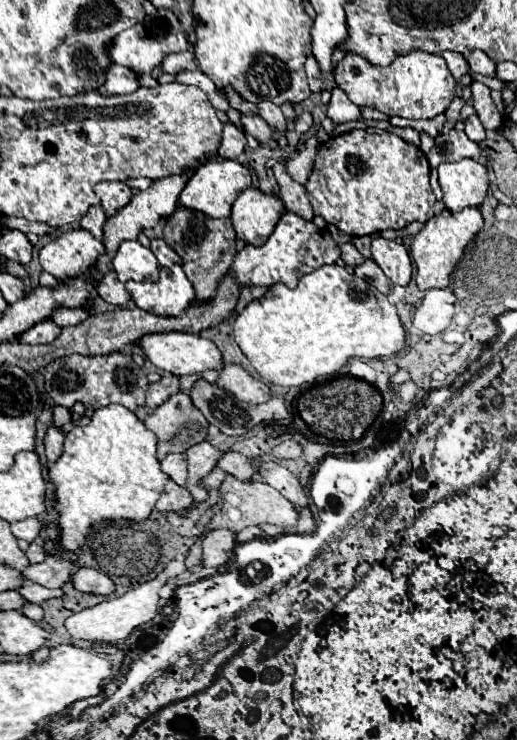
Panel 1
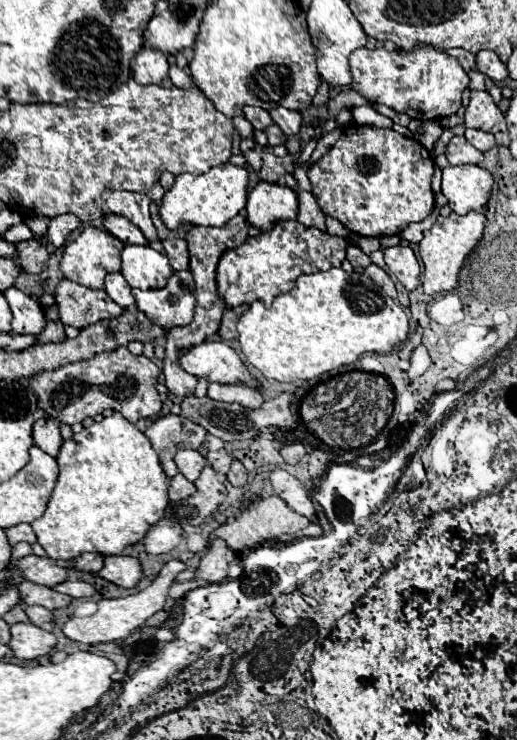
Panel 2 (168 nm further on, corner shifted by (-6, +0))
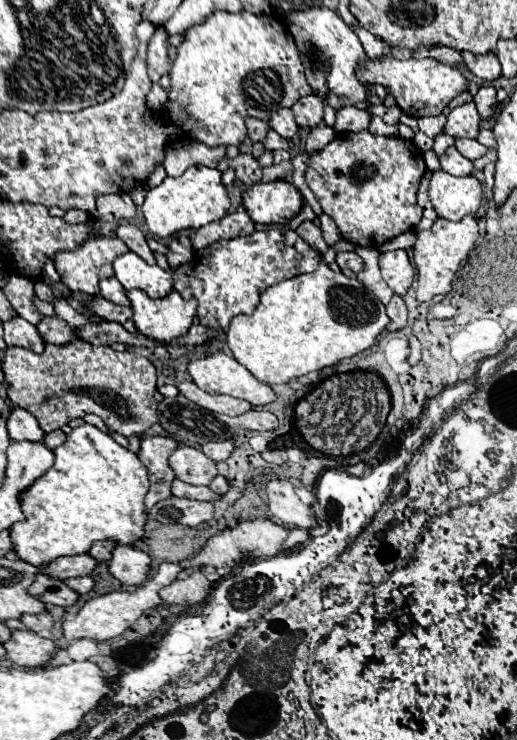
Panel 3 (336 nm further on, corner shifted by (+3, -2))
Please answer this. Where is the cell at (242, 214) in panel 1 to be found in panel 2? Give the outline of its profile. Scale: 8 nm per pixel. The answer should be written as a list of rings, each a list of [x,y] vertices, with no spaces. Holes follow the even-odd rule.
[[[259,182],[247,196],[247,222],[259,230],[271,230],[275,222],[297,218],[297,192],[289,186]]]

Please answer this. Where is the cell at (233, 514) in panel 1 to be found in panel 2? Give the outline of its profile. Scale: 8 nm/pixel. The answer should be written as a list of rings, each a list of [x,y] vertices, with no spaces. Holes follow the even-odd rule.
[[[263,496],[263,498],[255,498],[251,502],[251,506],[243,512],[243,516],[237,520],[235,526],[219,526],[213,532],[213,538],[223,538],[233,552],[241,552],[241,550],[261,544],[265,540],[275,540],[281,534],[291,534],[291,532],[303,530],[307,524],[309,524],[309,520],[303,518],[301,514],[295,514],[279,496]]]

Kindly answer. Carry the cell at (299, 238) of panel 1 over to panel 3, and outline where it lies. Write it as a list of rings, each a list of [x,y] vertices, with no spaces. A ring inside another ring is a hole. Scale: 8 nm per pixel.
[[[266,230],[254,232],[250,236],[220,240],[208,246],[202,252],[196,252],[194,258],[182,264],[174,276],[174,288],[184,298],[198,300],[198,320],[208,328],[228,330],[230,320],[238,314],[250,314],[258,306],[258,296],[288,278],[294,278],[304,272],[314,272],[324,264],[324,254],[316,248],[310,248],[294,230]]]

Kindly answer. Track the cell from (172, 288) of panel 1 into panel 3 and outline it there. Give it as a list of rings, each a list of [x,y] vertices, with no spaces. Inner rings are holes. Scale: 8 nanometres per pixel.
[[[130,290],[128,300],[138,332],[158,342],[170,342],[186,334],[198,306],[198,300],[184,300],[176,290],[158,300],[148,298],[142,290]]]

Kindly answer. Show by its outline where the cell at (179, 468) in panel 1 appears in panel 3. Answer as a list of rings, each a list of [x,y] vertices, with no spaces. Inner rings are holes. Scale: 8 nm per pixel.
[[[178,446],[170,456],[170,468],[178,480],[194,486],[208,486],[218,474],[216,464],[192,446]]]

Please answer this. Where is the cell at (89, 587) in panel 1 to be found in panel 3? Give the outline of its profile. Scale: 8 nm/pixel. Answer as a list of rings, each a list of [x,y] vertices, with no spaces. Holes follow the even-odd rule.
[[[116,546],[114,556],[108,564],[108,572],[122,584],[142,584],[150,570],[148,554],[136,550],[134,546]]]

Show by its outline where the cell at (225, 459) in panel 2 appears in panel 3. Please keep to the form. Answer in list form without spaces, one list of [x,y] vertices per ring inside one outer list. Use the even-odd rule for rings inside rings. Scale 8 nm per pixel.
[[[224,440],[224,442],[206,442],[202,446],[202,452],[206,452],[206,456],[210,456],[210,460],[214,462],[222,462],[228,460],[228,456],[232,454],[234,444],[232,440]]]

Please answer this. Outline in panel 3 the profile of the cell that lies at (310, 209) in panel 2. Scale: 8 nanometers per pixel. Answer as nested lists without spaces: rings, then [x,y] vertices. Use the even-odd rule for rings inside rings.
[[[304,220],[304,222],[296,228],[296,234],[298,234],[300,238],[304,238],[310,246],[318,248],[320,252],[326,252],[326,250],[328,250],[328,244],[326,244],[324,238],[322,238],[322,230],[320,230],[314,222]]]

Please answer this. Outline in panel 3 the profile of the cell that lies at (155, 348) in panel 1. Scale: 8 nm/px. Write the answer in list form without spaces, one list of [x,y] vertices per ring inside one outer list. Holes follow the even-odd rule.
[[[210,352],[202,358],[190,358],[188,374],[202,390],[212,394],[228,394],[234,398],[242,398],[242,400],[248,400],[252,406],[264,406],[276,398],[268,384],[256,380],[242,364],[238,364],[234,358],[226,356],[224,352]]]

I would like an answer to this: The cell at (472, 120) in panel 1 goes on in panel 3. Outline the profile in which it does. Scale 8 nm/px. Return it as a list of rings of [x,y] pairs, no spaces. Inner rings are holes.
[[[458,138],[458,140],[456,140],[456,148],[458,148],[458,152],[464,154],[468,160],[482,158],[482,156],[488,152],[488,148],[482,146],[478,140],[462,140],[462,138]]]

